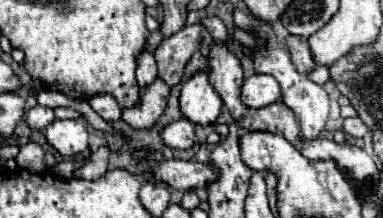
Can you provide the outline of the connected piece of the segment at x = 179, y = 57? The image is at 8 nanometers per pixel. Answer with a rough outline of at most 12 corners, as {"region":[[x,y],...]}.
{"region":[[185,26],[155,50],[157,76],[177,86],[201,40]]}

